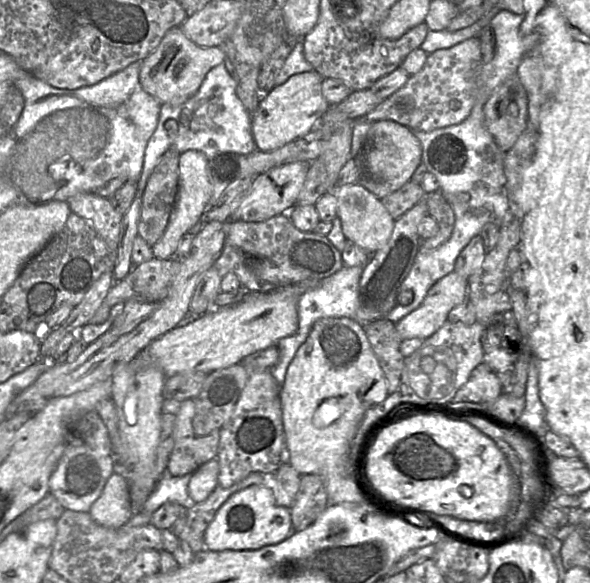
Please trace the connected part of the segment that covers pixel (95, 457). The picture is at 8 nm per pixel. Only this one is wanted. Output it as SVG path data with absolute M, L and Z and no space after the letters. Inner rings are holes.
M72 428L67 445L55 470L49 479L50 495L54 496L65 509L88 513L92 504L100 497L108 478L114 473L113 457L106 450L94 450L76 438Z

